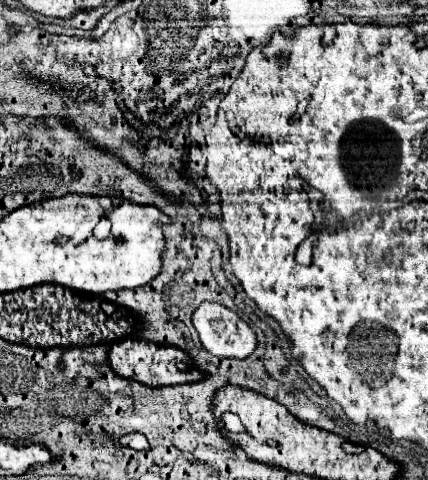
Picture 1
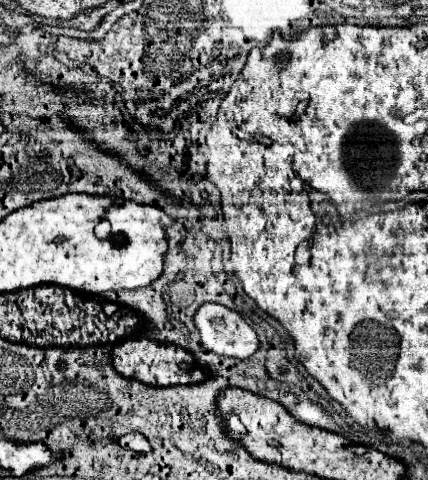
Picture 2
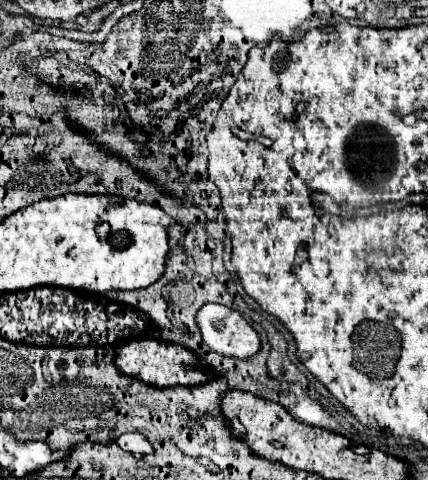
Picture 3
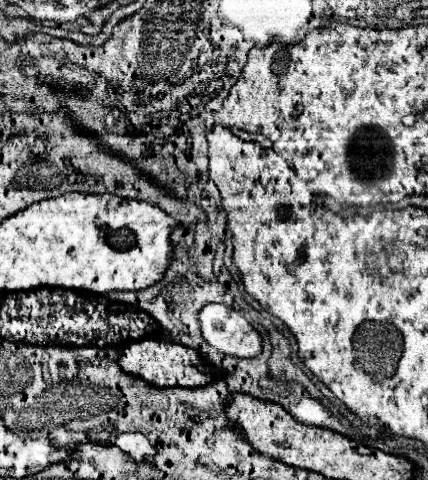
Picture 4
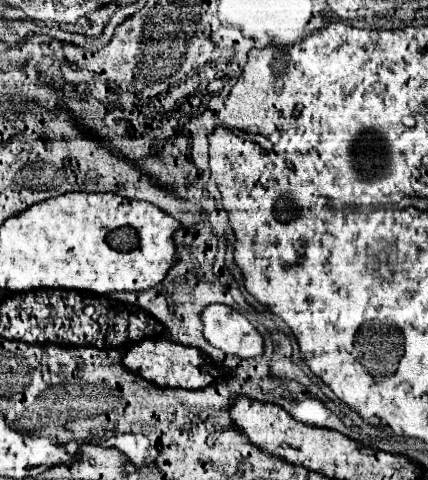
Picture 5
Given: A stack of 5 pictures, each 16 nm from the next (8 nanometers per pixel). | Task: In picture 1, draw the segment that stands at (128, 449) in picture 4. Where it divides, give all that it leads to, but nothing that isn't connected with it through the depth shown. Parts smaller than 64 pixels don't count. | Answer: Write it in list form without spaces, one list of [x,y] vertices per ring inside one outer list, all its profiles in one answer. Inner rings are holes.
[[[126,434],[120,438],[120,444],[124,448],[132,448],[132,450],[150,450],[150,444],[142,434]]]

